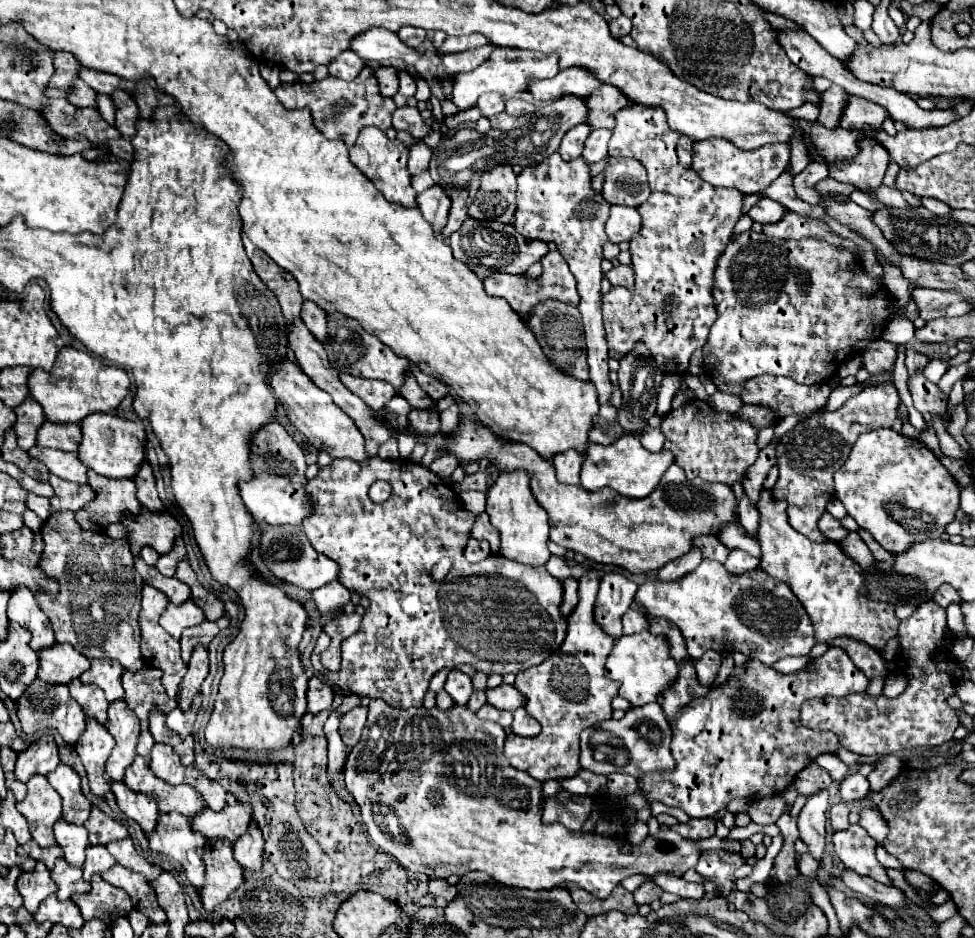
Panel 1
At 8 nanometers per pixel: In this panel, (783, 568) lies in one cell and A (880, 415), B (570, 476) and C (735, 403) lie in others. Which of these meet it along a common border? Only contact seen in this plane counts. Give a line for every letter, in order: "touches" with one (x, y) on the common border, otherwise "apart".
A: touches (791, 525)
B: apart
C: apart

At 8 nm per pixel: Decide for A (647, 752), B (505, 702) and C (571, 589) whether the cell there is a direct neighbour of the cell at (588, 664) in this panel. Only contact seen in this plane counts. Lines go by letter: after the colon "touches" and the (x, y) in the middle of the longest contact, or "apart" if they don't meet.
A: touches (579, 739)
B: touches (520, 692)
C: touches (578, 599)

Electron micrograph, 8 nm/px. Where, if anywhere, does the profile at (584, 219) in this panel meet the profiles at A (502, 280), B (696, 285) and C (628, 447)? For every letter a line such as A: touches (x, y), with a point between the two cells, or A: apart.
A: touches (569, 269)
B: touches (604, 326)
C: touches (608, 444)

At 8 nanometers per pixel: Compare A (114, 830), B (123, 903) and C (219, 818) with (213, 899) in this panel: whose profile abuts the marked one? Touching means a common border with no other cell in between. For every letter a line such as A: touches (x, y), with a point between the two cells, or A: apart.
A: apart
B: apart
C: touches (220, 839)

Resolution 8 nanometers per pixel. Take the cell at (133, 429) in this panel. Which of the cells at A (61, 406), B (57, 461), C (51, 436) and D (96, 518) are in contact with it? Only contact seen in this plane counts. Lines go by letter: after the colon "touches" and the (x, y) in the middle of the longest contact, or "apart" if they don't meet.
A: touches (96, 411)
B: touches (81, 461)
C: touches (80, 438)
D: touches (98, 472)

